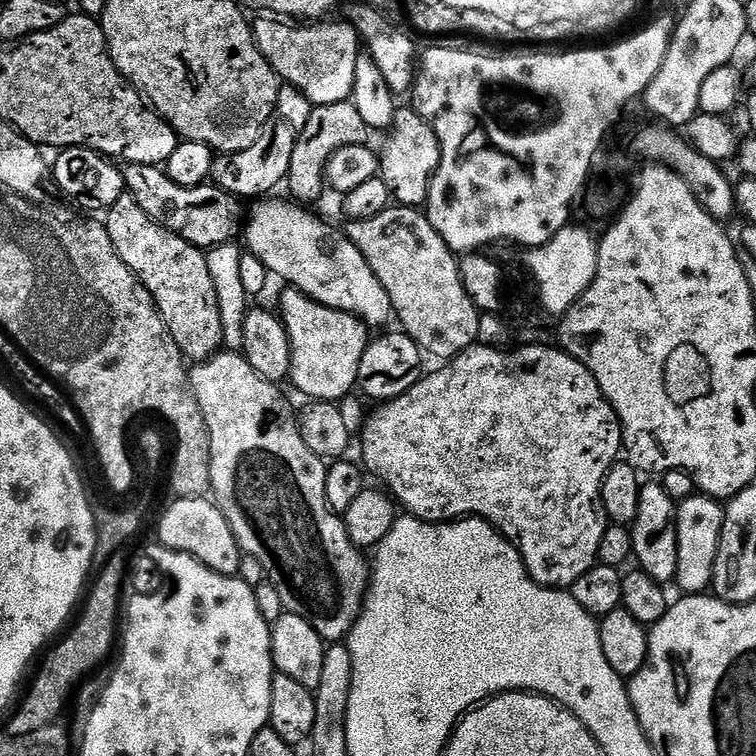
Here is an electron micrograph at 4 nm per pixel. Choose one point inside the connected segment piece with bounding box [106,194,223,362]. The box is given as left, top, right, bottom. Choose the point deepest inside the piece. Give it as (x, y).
(176, 272)

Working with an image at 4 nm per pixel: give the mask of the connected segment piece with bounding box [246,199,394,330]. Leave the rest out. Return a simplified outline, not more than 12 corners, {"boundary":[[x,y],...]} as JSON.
{"boundary":[[257,203],[247,251],[369,329],[393,323],[362,250],[305,207]]}

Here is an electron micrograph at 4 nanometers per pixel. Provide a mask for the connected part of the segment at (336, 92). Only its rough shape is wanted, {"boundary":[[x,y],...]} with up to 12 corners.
{"boundary":[[251,21],[258,50],[312,103],[351,100],[348,22]]}

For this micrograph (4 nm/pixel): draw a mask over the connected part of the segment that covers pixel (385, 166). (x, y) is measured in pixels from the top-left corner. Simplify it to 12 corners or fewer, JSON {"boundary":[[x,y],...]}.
{"boundary":[[411,106],[397,107],[379,157],[391,199],[419,209],[440,143]]}

